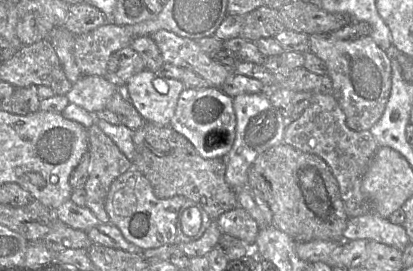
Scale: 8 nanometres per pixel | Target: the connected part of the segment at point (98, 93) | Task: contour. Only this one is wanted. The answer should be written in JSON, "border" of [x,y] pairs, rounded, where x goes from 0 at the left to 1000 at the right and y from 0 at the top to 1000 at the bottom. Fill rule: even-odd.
{"border":[[[199,280],[160,347],[167,376],[220,421],[257,402],[262,373],[288,325],[247,280]]]}

